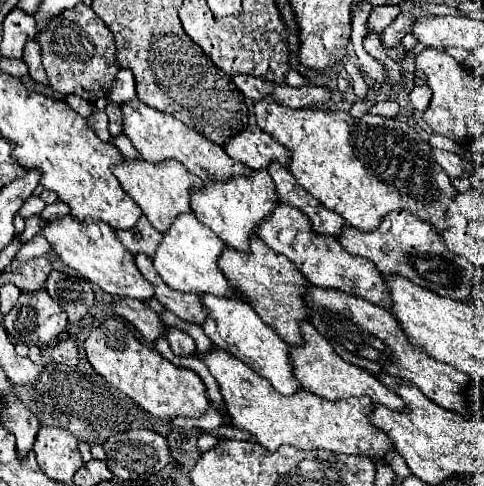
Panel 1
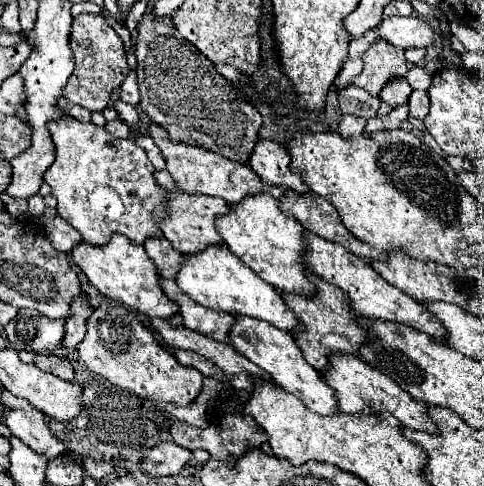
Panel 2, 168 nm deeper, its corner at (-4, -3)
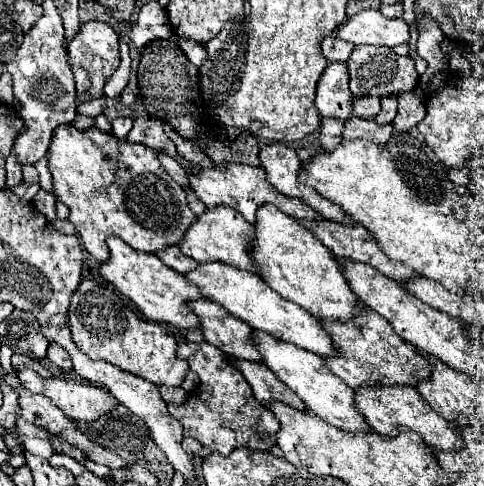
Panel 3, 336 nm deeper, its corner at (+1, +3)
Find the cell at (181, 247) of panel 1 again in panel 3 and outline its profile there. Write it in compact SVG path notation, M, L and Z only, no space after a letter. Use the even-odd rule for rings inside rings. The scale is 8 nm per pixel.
M208 262L198 264L194 270L184 274L188 282L198 286L200 294L208 298L210 302L216 302L224 306L230 314L242 318L246 324L250 324L256 330L264 330L280 340L292 342L298 348L310 350L318 356L330 356L334 354L334 344L328 338L328 334L322 330L316 316L300 308L298 304L292 304L290 300L284 300L278 292L274 292L262 278L248 270L236 270L236 266L224 264L224 262Z

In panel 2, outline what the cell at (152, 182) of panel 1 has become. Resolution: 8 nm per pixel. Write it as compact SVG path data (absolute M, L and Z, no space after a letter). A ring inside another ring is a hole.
M169 192L169 216L167 220L157 218L165 238L171 246L181 254L197 254L209 246L225 246L221 234L215 228L215 220L223 214L229 214L229 206L221 198L199 196L199 194L185 194L185 192Z

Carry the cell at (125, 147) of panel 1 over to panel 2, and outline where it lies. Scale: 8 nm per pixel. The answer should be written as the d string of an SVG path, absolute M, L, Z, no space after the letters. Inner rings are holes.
M157 170L155 174L157 174L157 176L155 176L155 178L157 178L157 182L159 182L165 190L175 190L175 192L179 192L177 182L173 180L173 176L169 176L169 172L167 172L167 170L161 170L161 172Z

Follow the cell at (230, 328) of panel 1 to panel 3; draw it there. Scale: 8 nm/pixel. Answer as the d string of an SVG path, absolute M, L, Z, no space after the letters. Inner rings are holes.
M252 330L252 344L256 346L256 350L262 356L262 362L288 386L292 388L300 400L306 404L306 410L316 414L318 418L322 418L324 422L342 428L346 432L368 432L370 426L366 426L364 418L356 412L354 408L354 390L350 386L346 386L340 378L336 378L326 366L322 366L322 358L298 348L290 342L278 340L262 330Z

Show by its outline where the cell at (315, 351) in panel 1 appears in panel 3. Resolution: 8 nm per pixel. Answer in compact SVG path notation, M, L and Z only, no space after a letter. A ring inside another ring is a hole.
M404 384L360 386L354 390L354 394L356 394L356 402L354 402L356 410L360 410L360 414L364 414L366 424L378 434L396 436L398 428L404 426L404 428L418 432L422 436L422 440L432 448L458 450L464 446L458 432L430 408L430 404L416 392L414 386L404 386Z

